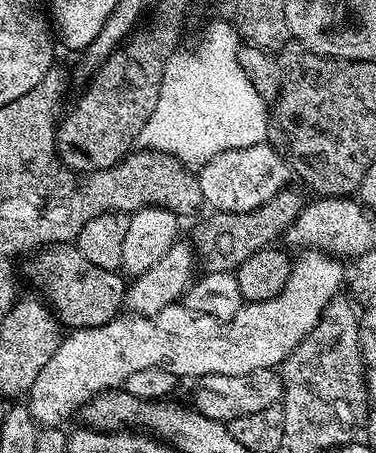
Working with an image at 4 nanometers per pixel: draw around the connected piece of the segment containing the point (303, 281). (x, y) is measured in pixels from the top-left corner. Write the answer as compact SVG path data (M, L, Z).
M304 250L297 260L290 264L288 281L284 289L274 298L245 303L229 320L219 320L213 316L201 316L189 308L187 303L177 302L166 306L153 316L137 316L121 314L115 320L106 322L97 328L78 328L69 331L63 337L50 357L50 362L42 366L42 374L34 378L34 386L27 393L28 413L41 429L59 428L67 425L67 420L77 413L89 400L102 392L119 389L135 374L137 370L147 368L165 368L177 378L193 376L213 376L214 374L250 374L263 368L275 369L284 363L284 359L292 353L294 346L314 330L314 326L322 318L326 306L335 300L346 280L346 268L337 257L321 250Z

